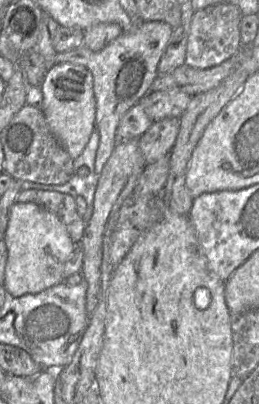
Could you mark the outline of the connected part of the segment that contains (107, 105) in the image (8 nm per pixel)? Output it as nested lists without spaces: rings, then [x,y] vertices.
[[[142,21],[130,31],[122,33],[106,47],[93,52],[84,45],[57,53],[54,65],[74,63],[85,66],[93,76],[93,91],[96,101],[95,129],[100,135],[94,170],[100,174],[116,143],[116,130],[122,116],[137,104],[148,92],[158,75],[158,65],[165,52],[173,28],[162,21]]]

